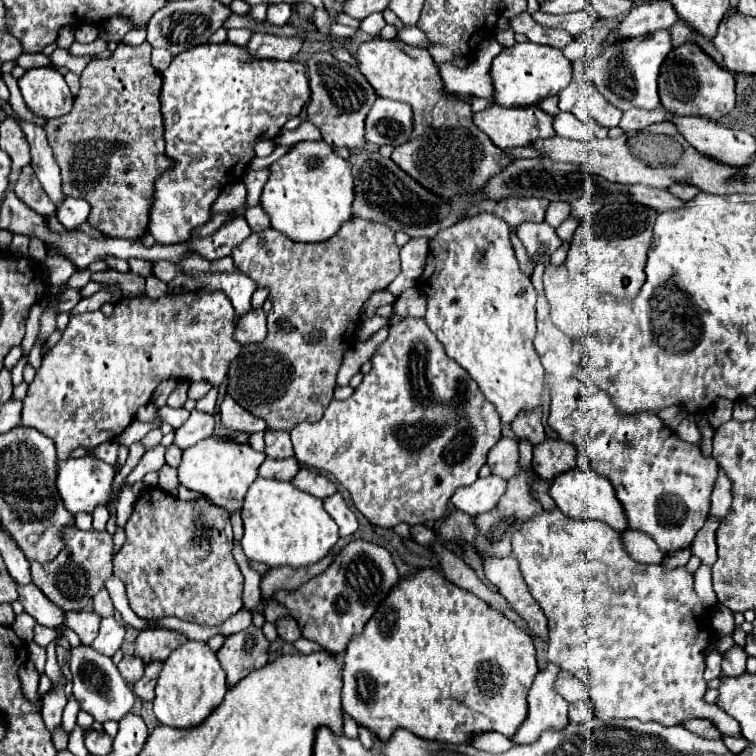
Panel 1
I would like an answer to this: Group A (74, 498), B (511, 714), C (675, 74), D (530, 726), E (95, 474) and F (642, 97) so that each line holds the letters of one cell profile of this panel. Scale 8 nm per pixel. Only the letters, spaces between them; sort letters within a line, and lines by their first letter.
A E
B
C
D
F

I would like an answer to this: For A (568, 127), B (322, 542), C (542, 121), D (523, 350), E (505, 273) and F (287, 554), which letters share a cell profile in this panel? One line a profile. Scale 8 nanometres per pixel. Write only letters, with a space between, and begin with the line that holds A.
A
B F
C
D E

